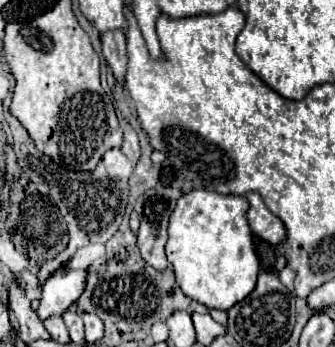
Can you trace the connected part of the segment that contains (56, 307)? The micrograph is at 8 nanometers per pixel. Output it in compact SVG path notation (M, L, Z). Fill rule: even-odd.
M56 270L42 286L42 300L38 316L46 320L54 314L64 314L84 292L88 270Z

